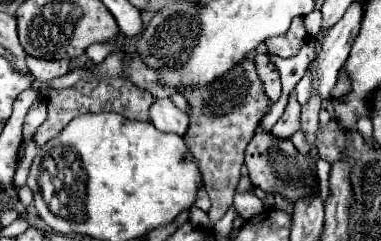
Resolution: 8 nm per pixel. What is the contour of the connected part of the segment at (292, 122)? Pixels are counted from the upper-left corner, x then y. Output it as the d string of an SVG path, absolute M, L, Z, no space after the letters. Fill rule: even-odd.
M291 92L289 94L289 102L285 106L285 112L277 120L277 124L271 128L271 132L275 136L279 136L279 138L291 138L291 134L299 130L299 112L301 112L301 106L297 102L295 92Z

